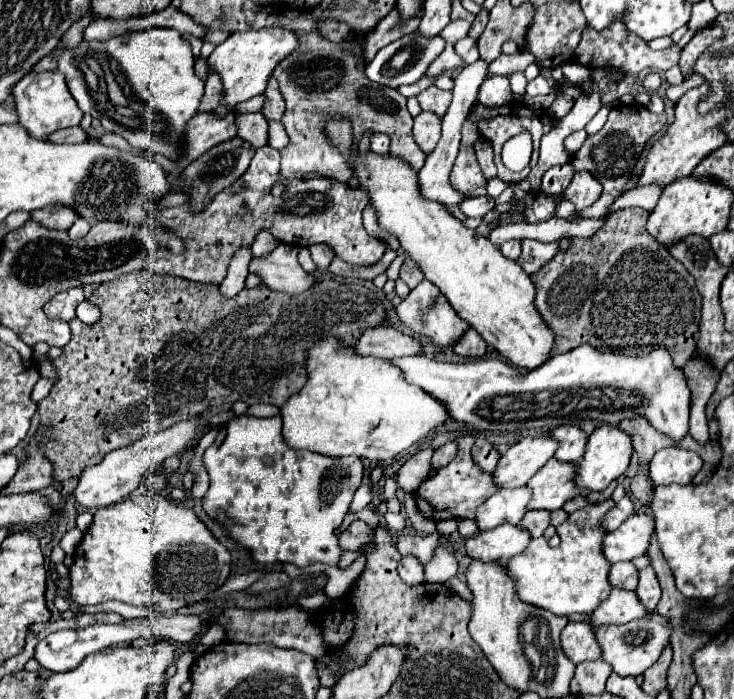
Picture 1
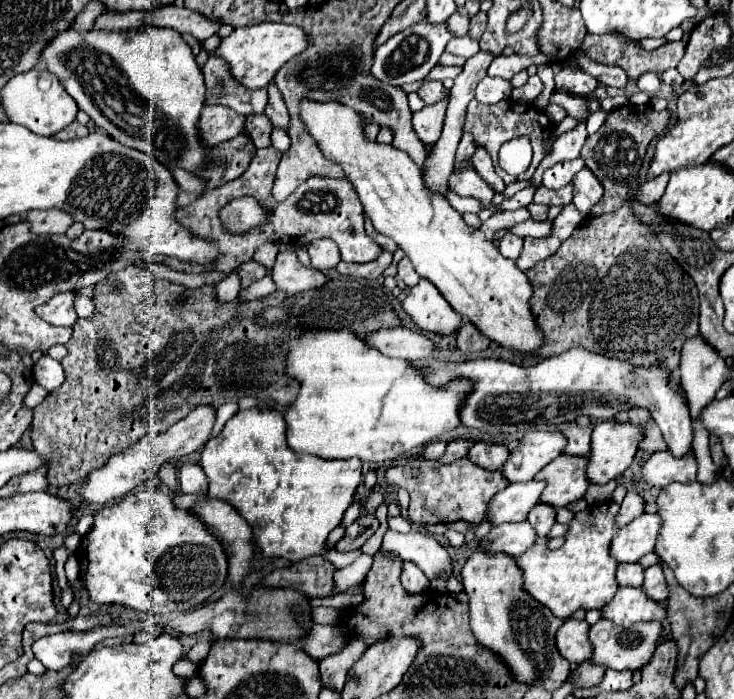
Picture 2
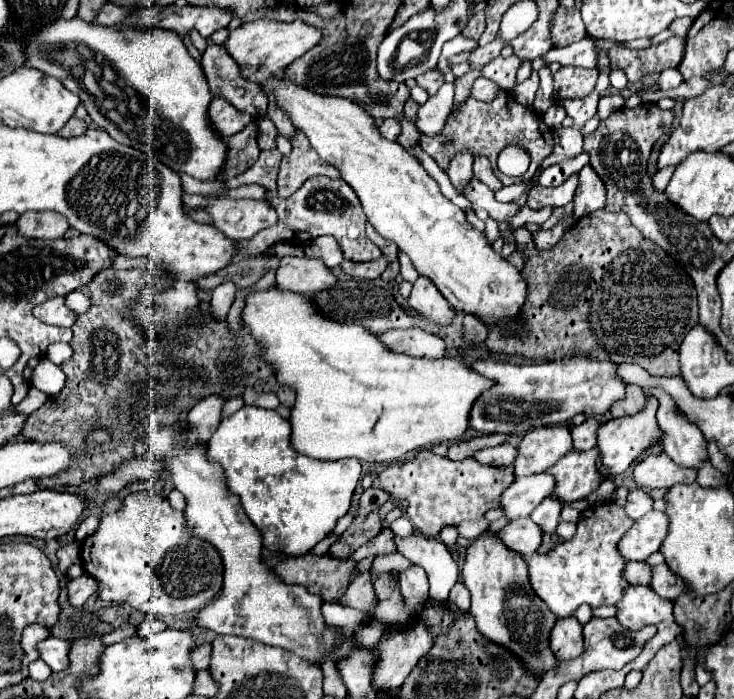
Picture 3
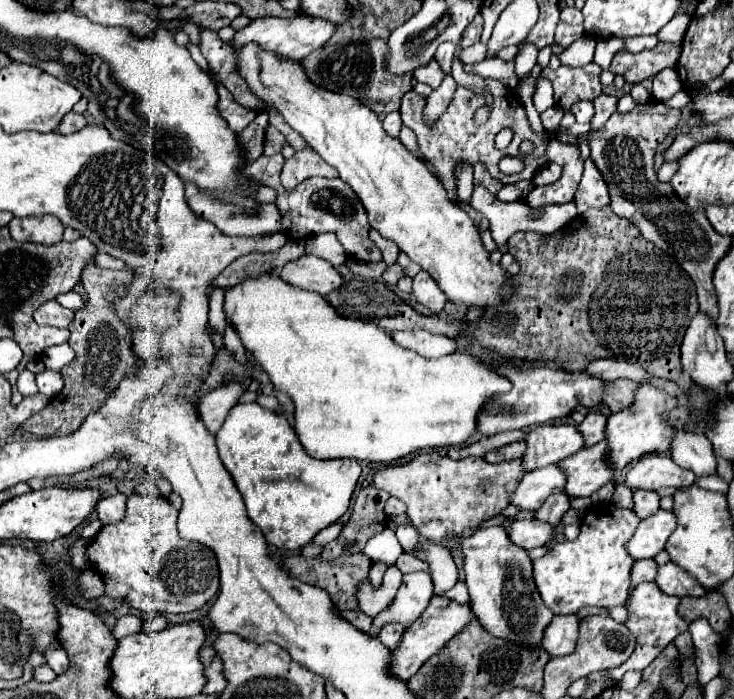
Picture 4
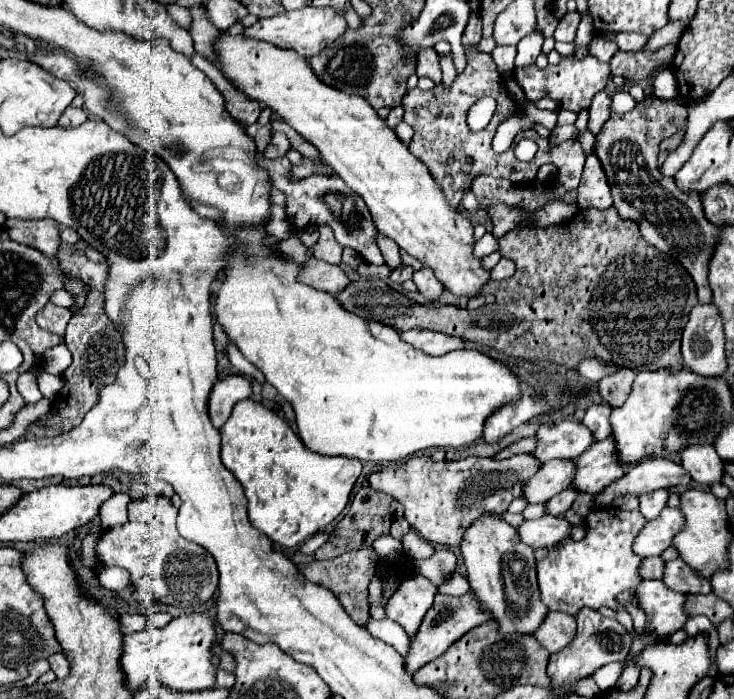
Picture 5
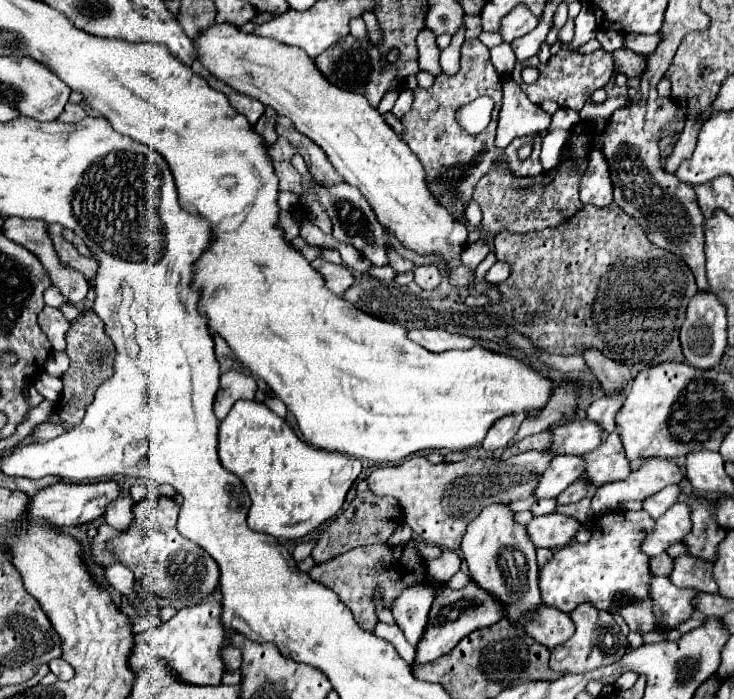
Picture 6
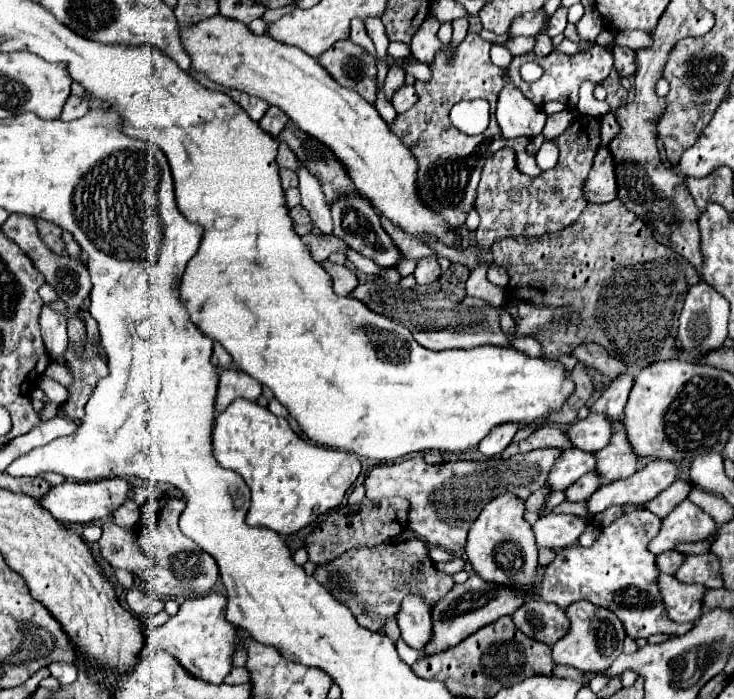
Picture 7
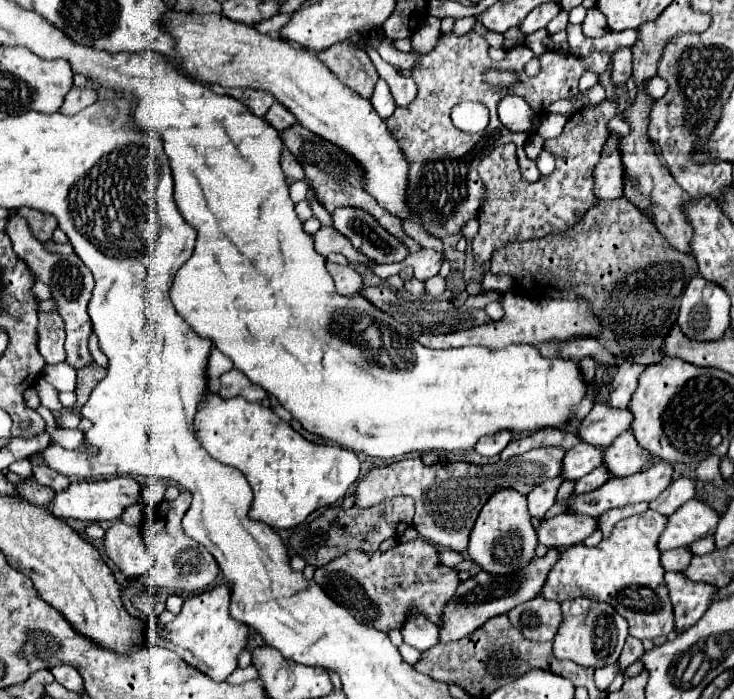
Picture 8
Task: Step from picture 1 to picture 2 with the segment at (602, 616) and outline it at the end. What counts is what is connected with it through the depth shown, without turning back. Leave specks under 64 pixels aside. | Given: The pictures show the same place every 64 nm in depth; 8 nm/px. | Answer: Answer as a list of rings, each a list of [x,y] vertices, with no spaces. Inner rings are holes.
[[[620,588],[612,602],[604,606],[604,618],[620,626],[632,626],[638,622],[662,622],[662,636],[658,646],[670,638],[670,624],[666,618],[666,606],[656,600],[648,600],[642,588]]]

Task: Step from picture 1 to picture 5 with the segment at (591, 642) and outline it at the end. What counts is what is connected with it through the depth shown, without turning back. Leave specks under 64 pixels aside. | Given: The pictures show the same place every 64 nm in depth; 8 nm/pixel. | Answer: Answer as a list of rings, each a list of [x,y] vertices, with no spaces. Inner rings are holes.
[[[548,612],[544,624],[540,624],[540,630],[534,632],[534,638],[548,652],[564,650],[574,636],[576,636],[576,620],[574,616],[564,612]]]

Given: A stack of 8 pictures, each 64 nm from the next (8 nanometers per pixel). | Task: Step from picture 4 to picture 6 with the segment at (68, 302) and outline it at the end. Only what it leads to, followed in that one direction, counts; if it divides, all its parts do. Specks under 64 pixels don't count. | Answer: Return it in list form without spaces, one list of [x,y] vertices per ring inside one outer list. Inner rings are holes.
[[[50,286],[46,292],[44,292],[44,302],[48,304],[48,306],[62,306],[66,300],[64,300],[64,296],[54,288],[54,286]]]

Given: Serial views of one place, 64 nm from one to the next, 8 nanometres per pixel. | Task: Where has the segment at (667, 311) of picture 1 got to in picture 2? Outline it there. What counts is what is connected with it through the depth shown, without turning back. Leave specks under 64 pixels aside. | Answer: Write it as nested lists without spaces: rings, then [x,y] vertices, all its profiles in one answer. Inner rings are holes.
[[[628,208],[586,218],[572,236],[562,242],[556,254],[528,268],[526,276],[534,290],[530,310],[544,334],[544,344],[532,352],[538,358],[558,356],[570,348],[586,348],[646,368],[658,364],[672,374],[680,364],[684,340],[698,334],[698,292],[694,280],[668,256],[658,238],[642,226]]]

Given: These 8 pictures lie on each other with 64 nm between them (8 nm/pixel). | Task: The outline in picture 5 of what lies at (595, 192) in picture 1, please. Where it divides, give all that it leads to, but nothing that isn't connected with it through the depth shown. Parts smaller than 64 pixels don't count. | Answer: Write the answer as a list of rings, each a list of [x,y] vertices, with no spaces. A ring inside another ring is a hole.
[[[594,152],[586,156],[584,174],[578,186],[578,206],[580,208],[592,206],[598,210],[606,210],[612,206],[612,196],[610,196],[608,180],[604,176],[604,168],[600,168],[600,160]]]

